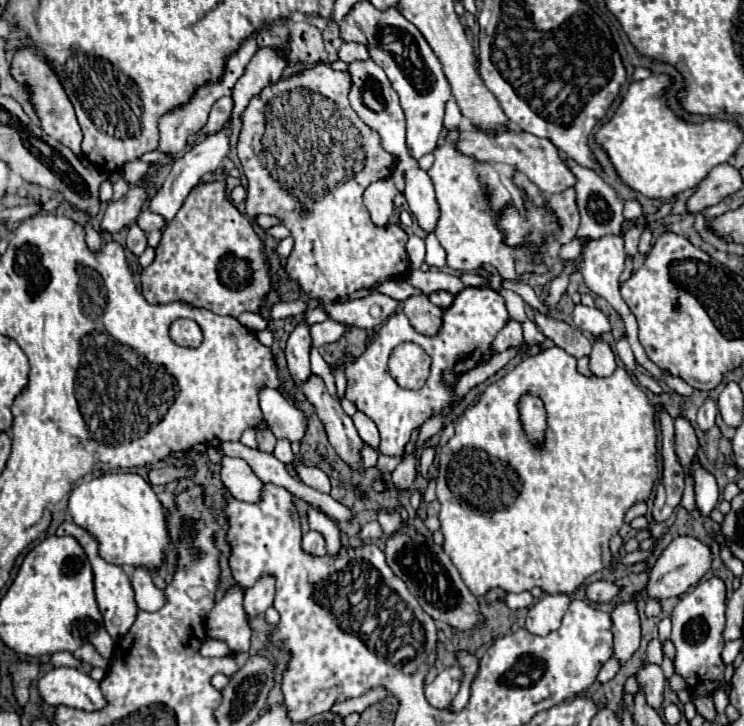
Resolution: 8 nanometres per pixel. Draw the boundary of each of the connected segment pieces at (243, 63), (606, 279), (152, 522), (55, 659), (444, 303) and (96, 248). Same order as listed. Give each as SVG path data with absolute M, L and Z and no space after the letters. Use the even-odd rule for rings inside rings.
M250 37L246 41L246 45L234 53L234 57L230 57L230 61L226 63L226 73L222 77L220 83L214 83L214 85L206 85L202 89L198 89L194 93L194 97L182 107L182 109L174 109L174 113L166 113L166 117L162 117L160 121L160 145L158 145L158 151L164 151L164 153L170 153L170 155L180 155L182 151L186 151L188 147L188 139L192 135L196 135L208 121L208 115L210 115L210 109L212 105L224 97L224 95L232 95L232 89L234 89L234 83L242 77L242 73L246 71L250 59L256 55L258 51L258 45L256 45L256 37Z
M606 235L606 237L602 237L602 239L598 239L598 241L588 241L588 243L582 243L582 241L578 241L578 239L574 239L574 241L570 241L568 245L564 245L562 249L560 249L560 253L556 255L556 259L560 259L562 261L562 255L568 255L566 259L578 259L580 261L580 273L582 273L582 277L584 277L584 283L588 285L588 289L592 291L592 293L596 293L596 295L600 295L600 297L604 297L618 313L620 313L620 317L624 319L624 325L626 325L626 335L628 335L628 343L630 343L630 347L632 347L632 351L634 351L634 357L636 357L636 363L638 365L642 365L654 379L658 379L658 381L664 381L664 375L662 375L662 369L658 367L658 365L654 365L650 359L648 359L648 355L646 355L646 351L644 351L644 347L640 345L640 341L638 341L638 325L636 325L636 319L632 317L632 313L630 313L630 309L628 309L628 305L622 301L622 297L620 297L620 293L618 293L618 285L620 285L620 273L622 273L622 269L624 269L624 257L626 257L626 253L624 253L624 241L622 241L622 237L620 235Z
M116 473L94 477L72 489L68 501L72 521L92 533L100 545L100 555L112 565L132 565L156 571L162 567L166 547L170 545L166 509L150 483L134 473Z
M54 653L52 659L50 659L52 667L76 667L76 669L82 669L82 661L76 659L72 653Z
M434 291L434 293L428 295L428 299L440 309L448 309L452 305L452 301L454 301L454 295L448 293L448 291Z
M86 225L84 229L86 229L86 243L92 249L92 253L100 253L100 249L102 249L100 233L96 229L92 229L92 225Z

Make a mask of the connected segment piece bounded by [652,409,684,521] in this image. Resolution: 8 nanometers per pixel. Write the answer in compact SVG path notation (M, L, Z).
M660 409L658 415L660 415L660 425L662 425L664 469L662 469L662 479L658 483L658 489L656 489L652 515L656 521L666 521L682 499L684 471L674 453L674 421L668 413L664 413L664 409Z

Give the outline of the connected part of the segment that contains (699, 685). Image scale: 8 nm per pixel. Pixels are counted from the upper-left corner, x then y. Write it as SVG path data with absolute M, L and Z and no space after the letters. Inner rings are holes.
M718 577L700 581L692 591L688 591L672 611L672 637L676 647L674 669L688 683L692 695L708 695L722 685L724 663L722 663L722 631L726 625L726 587Z

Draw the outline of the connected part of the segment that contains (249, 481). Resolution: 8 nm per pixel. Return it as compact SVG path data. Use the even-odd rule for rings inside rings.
M222 457L222 483L240 501L258 501L262 481L254 477L250 465L236 457Z

